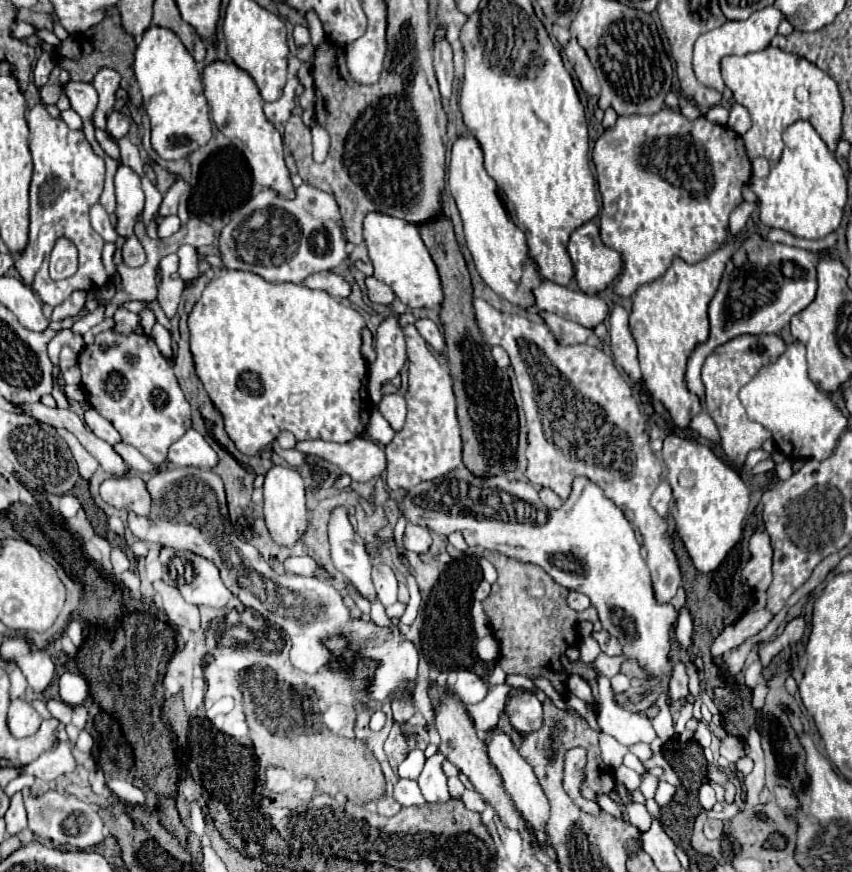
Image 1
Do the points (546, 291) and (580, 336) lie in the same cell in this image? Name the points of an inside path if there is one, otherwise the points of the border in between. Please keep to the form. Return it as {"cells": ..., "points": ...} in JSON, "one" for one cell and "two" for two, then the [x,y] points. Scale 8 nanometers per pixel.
{"cells":"two","points":[[538,310],[555,313],[560,315],[560,317],[564,317],[564,319],[575,321],[593,330]]}

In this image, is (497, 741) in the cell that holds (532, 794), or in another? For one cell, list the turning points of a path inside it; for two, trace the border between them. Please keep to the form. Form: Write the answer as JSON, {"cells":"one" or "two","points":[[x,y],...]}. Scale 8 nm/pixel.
{"cells":"one","points":[[502,760]]}

